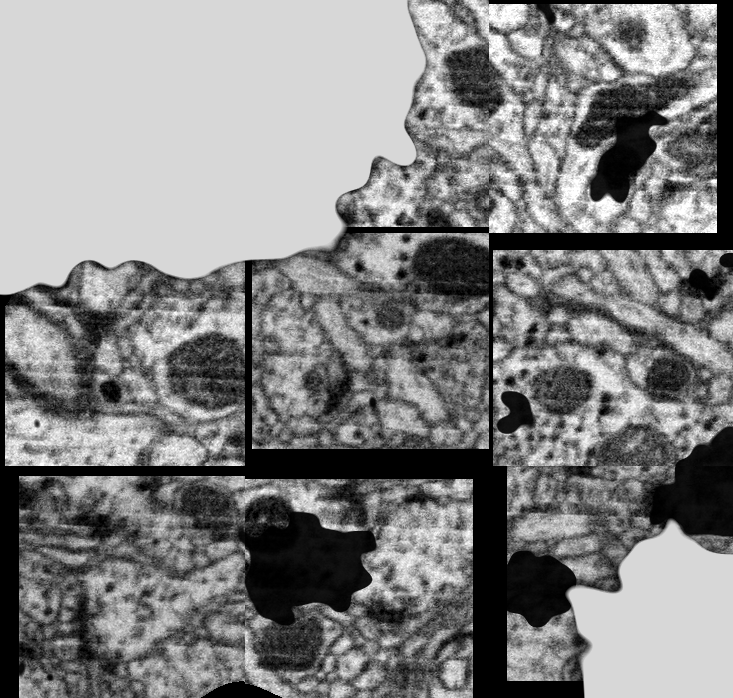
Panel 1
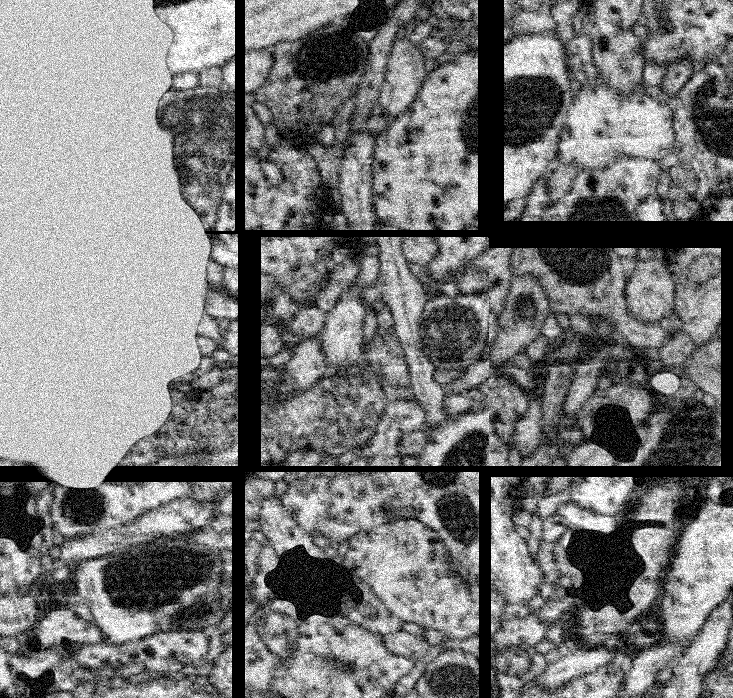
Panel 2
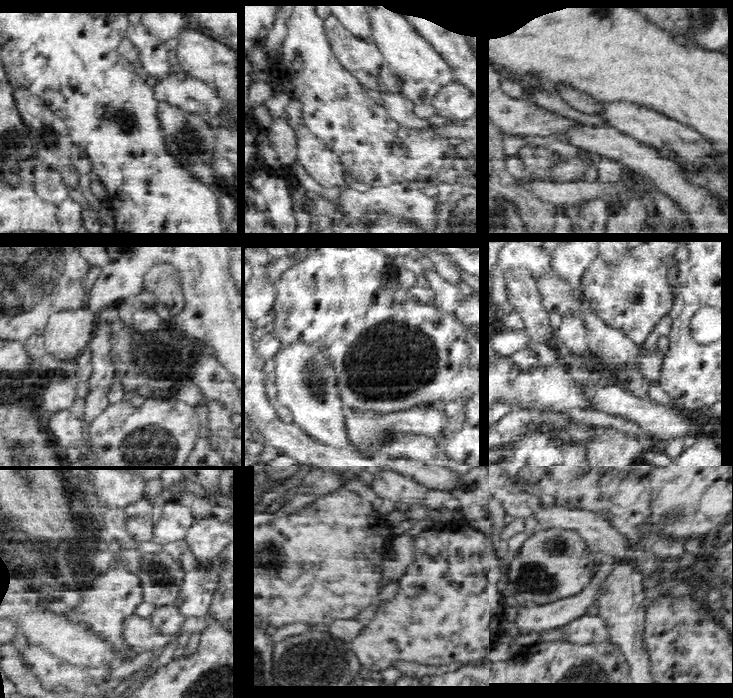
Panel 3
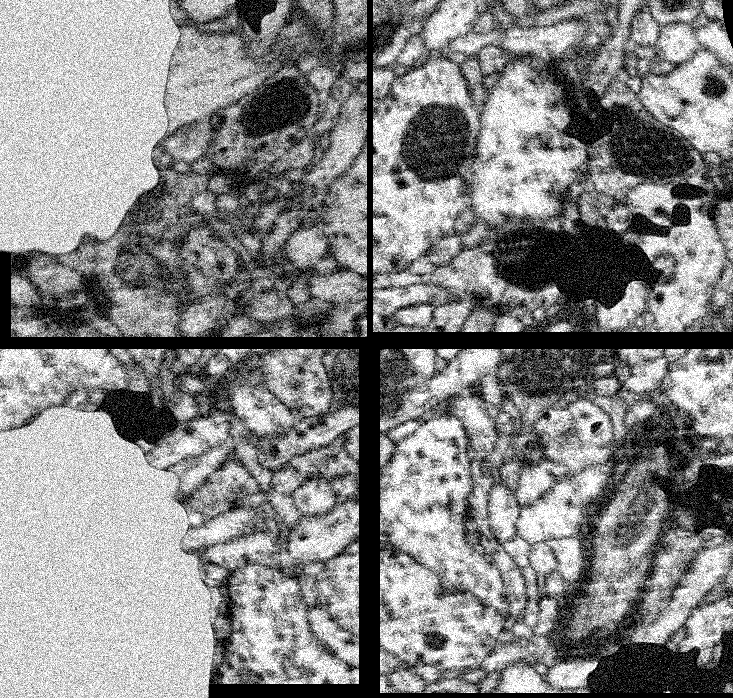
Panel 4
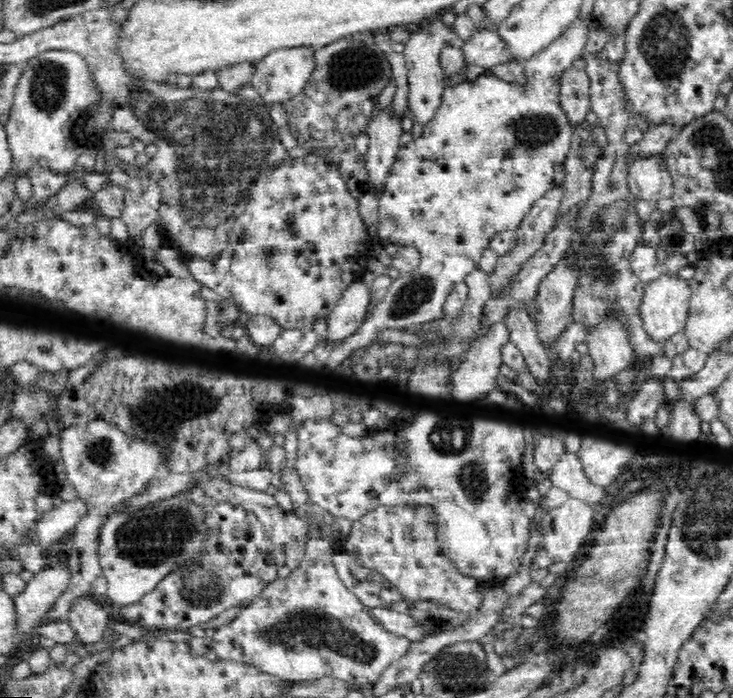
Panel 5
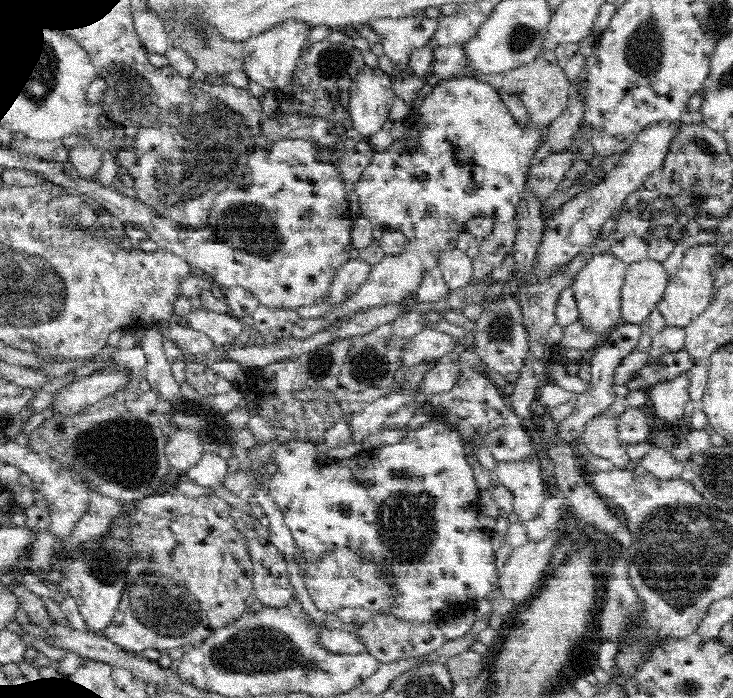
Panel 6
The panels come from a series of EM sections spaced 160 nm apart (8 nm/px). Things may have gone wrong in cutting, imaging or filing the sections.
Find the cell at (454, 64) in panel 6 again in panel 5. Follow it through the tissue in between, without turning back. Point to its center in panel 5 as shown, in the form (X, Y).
(486, 48)

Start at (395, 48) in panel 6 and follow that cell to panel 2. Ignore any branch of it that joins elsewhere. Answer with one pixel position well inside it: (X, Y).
(406, 76)

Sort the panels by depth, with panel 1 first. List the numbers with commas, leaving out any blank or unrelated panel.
1, 3, 4, 2, 5, 6

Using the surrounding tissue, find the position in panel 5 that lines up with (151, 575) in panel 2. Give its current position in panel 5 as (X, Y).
(168, 526)

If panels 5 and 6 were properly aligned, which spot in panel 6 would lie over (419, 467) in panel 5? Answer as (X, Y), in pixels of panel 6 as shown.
(385, 498)

